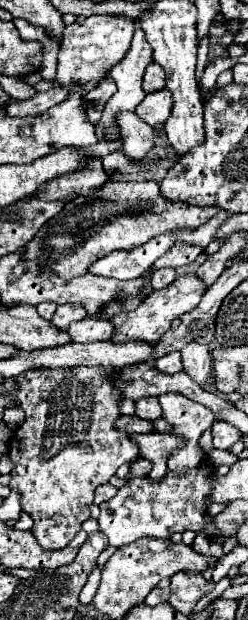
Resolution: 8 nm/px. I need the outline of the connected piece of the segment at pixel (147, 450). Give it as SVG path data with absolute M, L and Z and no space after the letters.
M150 432L150 434L132 434L132 440L140 446L140 456L152 462L150 478L160 480L166 474L166 460L168 456L184 444L184 438L176 434L162 434L162 432Z

